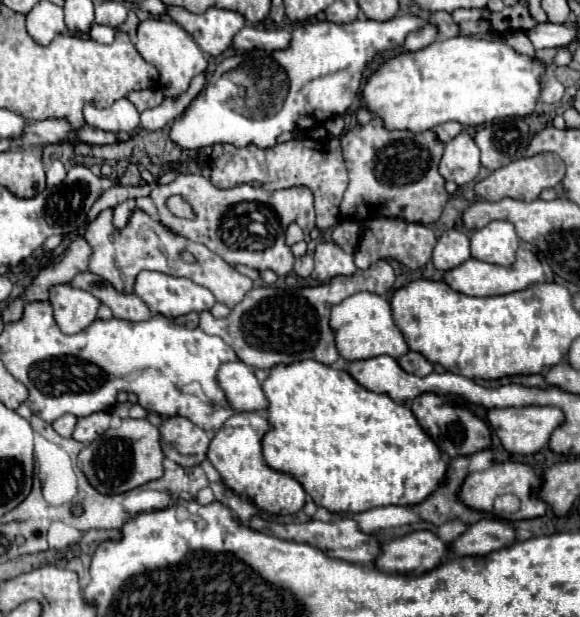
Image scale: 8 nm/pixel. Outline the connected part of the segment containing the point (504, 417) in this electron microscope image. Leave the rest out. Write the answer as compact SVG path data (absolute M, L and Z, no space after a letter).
M526 406L526 408L492 408L486 412L486 420L510 454L534 454L546 448L552 430L564 422L564 416L562 410L552 406Z

